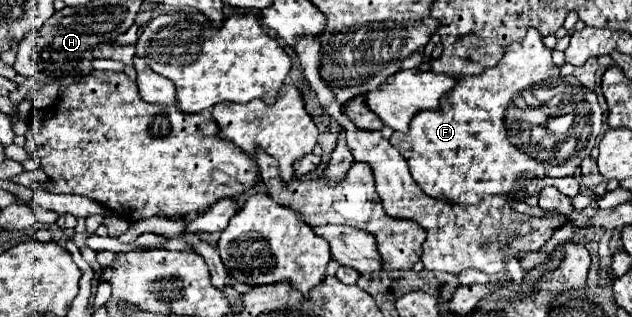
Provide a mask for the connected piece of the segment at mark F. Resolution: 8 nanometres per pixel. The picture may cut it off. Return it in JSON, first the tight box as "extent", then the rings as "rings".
{"extent":[391,29,601,203],"rings":[[[529,29],[525,39],[521,43],[511,43],[505,49],[503,59],[483,71],[481,75],[467,75],[461,77],[455,89],[443,99],[439,111],[423,111],[413,121],[407,133],[393,133],[391,143],[401,151],[401,155],[407,159],[411,175],[421,185],[421,189],[431,197],[443,197],[453,203],[467,203],[471,197],[485,197],[485,195],[511,195],[517,201],[525,199],[531,189],[531,179],[541,177],[571,177],[575,169],[581,165],[583,157],[591,155],[591,149],[597,145],[597,137],[601,133],[601,113],[593,113],[593,119],[589,111],[585,115],[579,115],[577,129],[567,131],[565,135],[553,135],[553,143],[549,147],[543,147],[543,143],[533,143],[527,137],[527,131],[519,127],[509,127],[505,113],[513,101],[521,93],[521,89],[531,89],[533,85],[539,85],[547,79],[557,79],[559,67],[551,61],[551,49],[543,45],[543,37],[537,29]]]}

